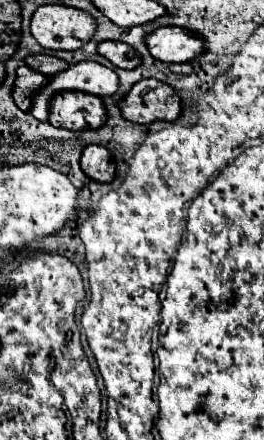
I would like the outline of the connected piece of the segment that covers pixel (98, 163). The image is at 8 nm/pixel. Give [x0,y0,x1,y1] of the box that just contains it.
[80,145,116,183]

